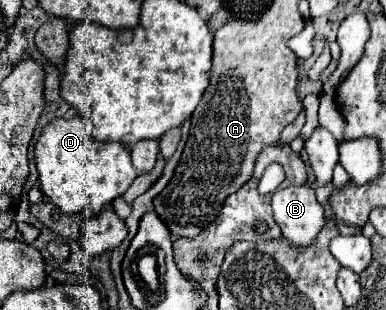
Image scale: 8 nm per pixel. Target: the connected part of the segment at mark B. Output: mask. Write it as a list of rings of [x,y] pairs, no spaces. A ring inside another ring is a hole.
[[[289,185],[285,189],[275,191],[271,197],[271,207],[283,237],[287,237],[295,245],[311,245],[315,241],[315,235],[325,225],[323,207],[315,199],[315,191],[311,185]]]

